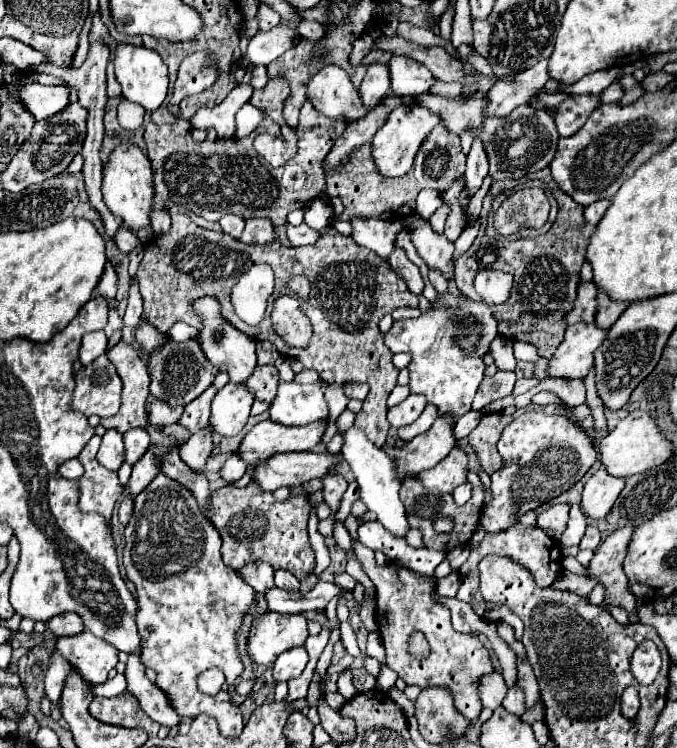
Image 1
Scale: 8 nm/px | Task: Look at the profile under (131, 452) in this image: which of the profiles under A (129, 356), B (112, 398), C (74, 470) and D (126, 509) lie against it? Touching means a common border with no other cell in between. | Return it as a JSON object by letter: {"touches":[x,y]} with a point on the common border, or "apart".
{"A":{"touches":[132,428]},"B":"apart","C":"apart","D":"apart"}

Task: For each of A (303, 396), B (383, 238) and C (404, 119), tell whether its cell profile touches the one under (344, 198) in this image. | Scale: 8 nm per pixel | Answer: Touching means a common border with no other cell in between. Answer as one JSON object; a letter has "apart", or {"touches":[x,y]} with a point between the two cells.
{"A":"apart","B":{"touches":[374,217]},"C":{"touches":[393,177]}}

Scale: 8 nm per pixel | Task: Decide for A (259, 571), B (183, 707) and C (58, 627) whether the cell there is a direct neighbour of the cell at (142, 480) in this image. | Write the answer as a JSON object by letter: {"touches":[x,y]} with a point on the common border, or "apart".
{"A":"apart","B":{"touches":[147,485]},"C":"apart"}

